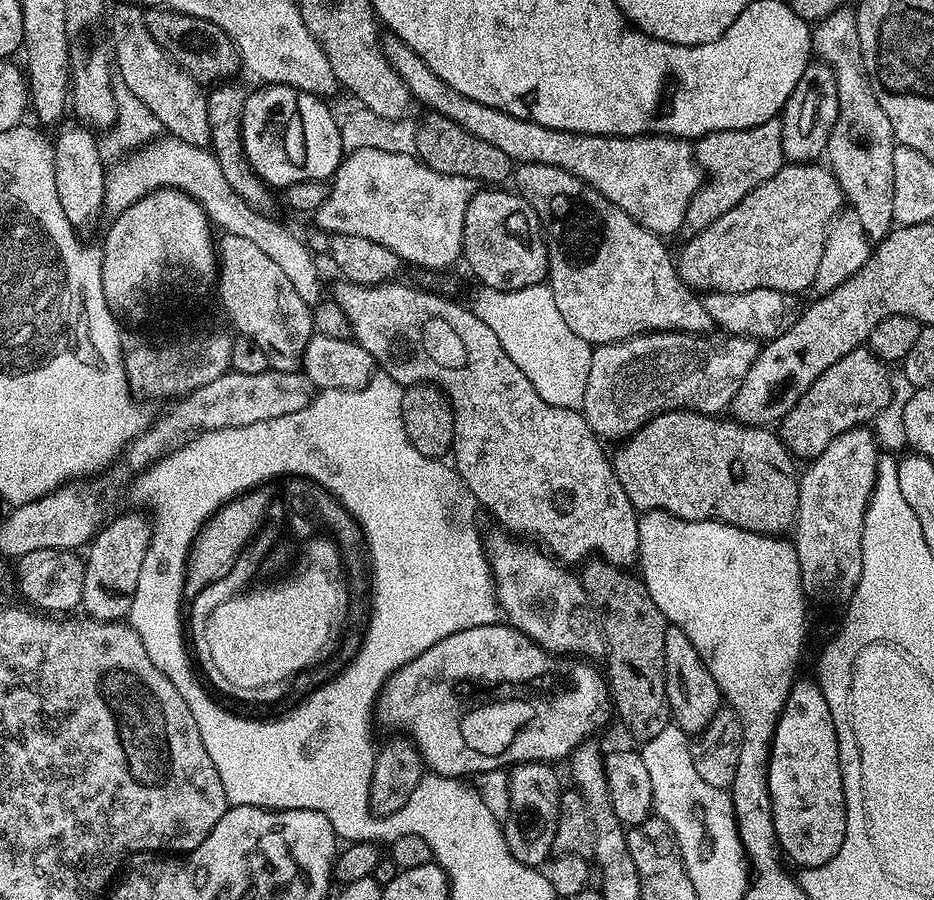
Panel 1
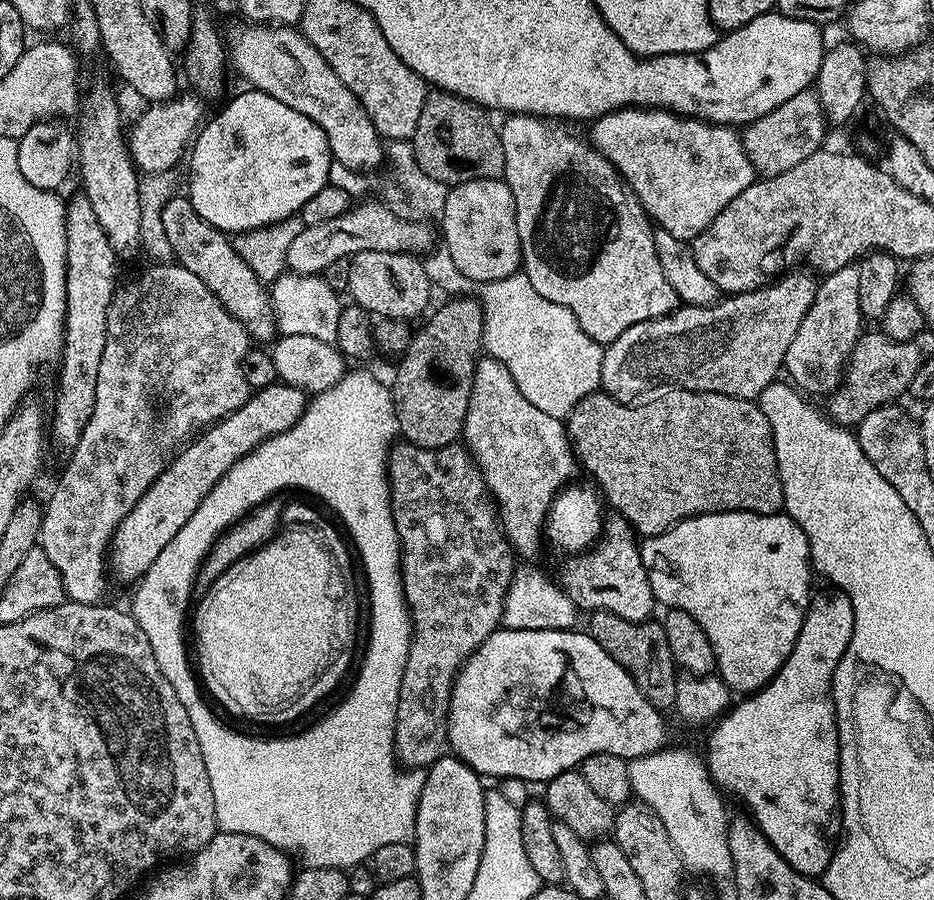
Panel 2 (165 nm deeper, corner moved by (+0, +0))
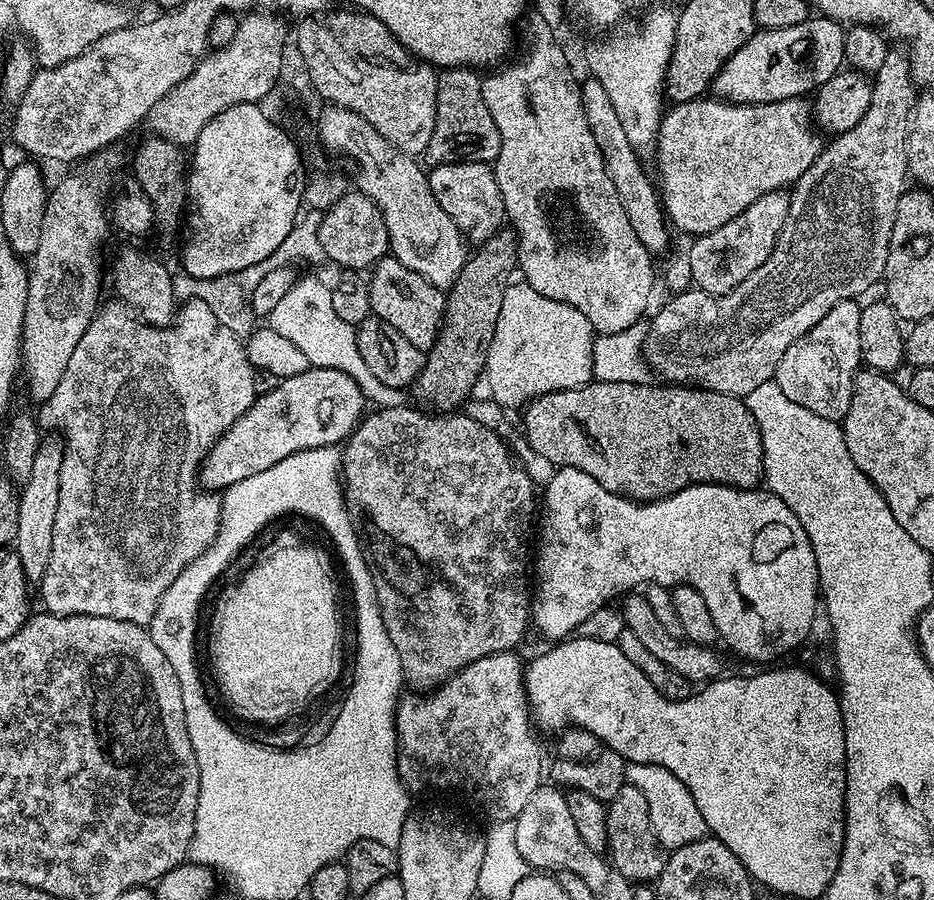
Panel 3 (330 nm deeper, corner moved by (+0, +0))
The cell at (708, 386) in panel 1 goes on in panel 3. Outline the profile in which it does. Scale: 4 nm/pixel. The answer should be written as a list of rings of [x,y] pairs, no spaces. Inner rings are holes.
[[[889,47],[871,85],[870,106],[866,114],[862,114],[862,122],[839,133],[833,144],[827,143],[814,166],[810,166],[791,189],[792,205],[770,258],[762,262],[750,278],[724,296],[712,296],[699,290],[677,291],[673,300],[662,305],[660,313],[647,325],[643,357],[649,369],[664,379],[661,381],[747,398],[750,390],[775,377],[778,364],[791,344],[817,326],[840,300],[856,300],[867,288],[881,283],[890,234],[896,221],[898,198],[906,190],[904,180],[909,179],[906,138],[908,122],[918,98],[911,77],[911,64],[903,47]]]

